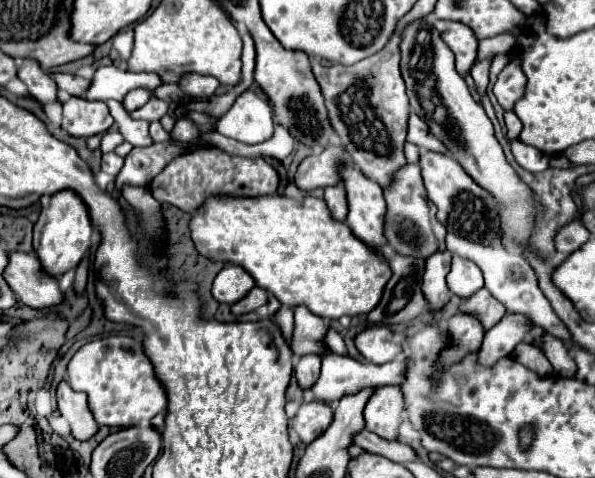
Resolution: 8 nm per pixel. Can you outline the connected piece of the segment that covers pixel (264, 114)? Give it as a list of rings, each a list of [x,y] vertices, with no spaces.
[[[252,91],[242,93],[234,101],[230,111],[216,123],[218,133],[248,145],[256,145],[270,139],[272,127],[274,121],[268,103],[264,103]]]

